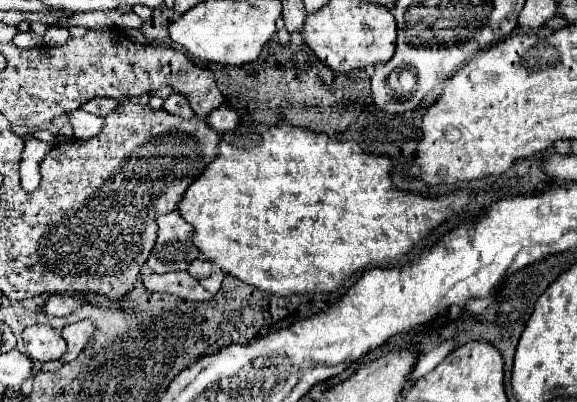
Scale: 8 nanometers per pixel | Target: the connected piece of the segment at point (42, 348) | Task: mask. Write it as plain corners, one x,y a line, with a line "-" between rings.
31,325
23,331
23,343
27,349
27,357
37,359
41,363
61,359
67,351
67,345
59,331
49,325

